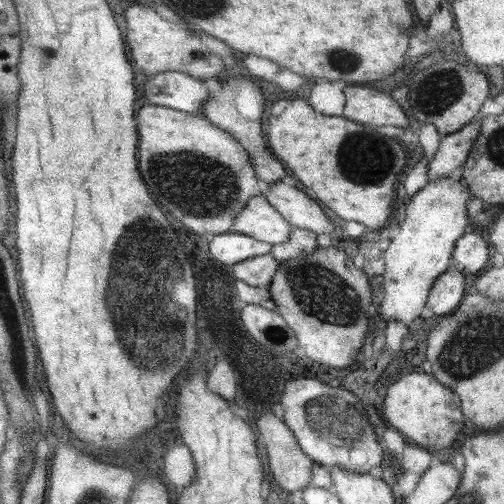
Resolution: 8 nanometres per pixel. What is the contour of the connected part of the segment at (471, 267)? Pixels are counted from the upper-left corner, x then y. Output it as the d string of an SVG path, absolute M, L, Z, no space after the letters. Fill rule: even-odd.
M470 231L459 238L452 254L452 262L462 264L464 274L474 274L484 270L490 260L490 246L480 234Z

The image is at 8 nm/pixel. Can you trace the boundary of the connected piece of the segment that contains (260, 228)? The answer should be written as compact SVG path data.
M256 195L234 218L234 232L246 234L259 241L278 244L288 242L294 228L263 195Z

